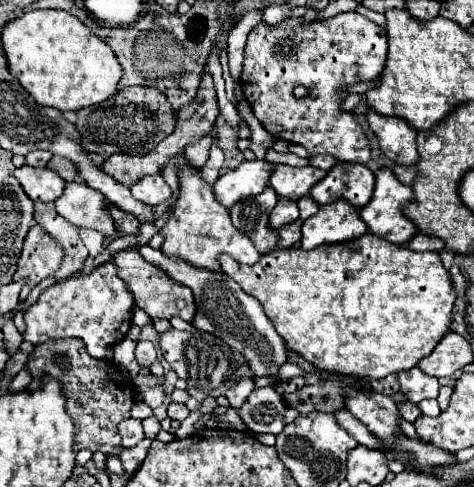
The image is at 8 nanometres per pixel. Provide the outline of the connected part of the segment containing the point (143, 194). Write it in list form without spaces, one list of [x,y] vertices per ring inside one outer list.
[[[157,173],[157,175],[147,175],[141,181],[137,181],[131,187],[131,195],[145,205],[157,205],[171,197],[171,189],[163,181],[163,177]]]

